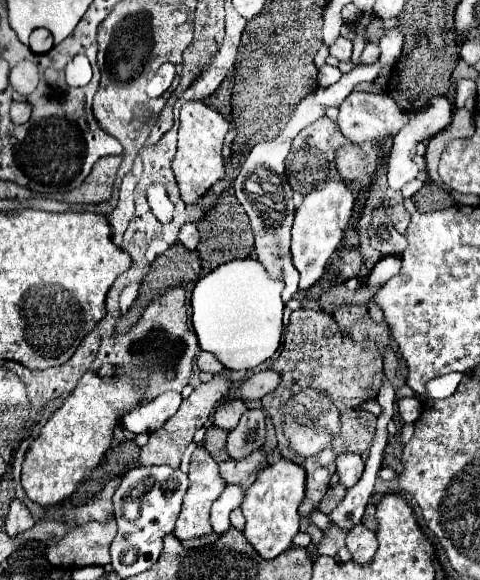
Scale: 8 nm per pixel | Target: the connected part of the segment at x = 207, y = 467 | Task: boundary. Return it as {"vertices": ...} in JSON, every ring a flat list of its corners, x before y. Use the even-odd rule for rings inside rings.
{"vertices":[[199,444,191,456,191,468,189,468,189,490,183,498,183,508,181,514,177,518,177,526,175,526,175,536,179,540,189,540,189,538,199,538,205,534,211,534,211,522,209,522,209,510,211,504,217,500,217,496,223,492,225,488,225,480,219,474,219,464,213,460,213,456,205,450,203,444]]}

